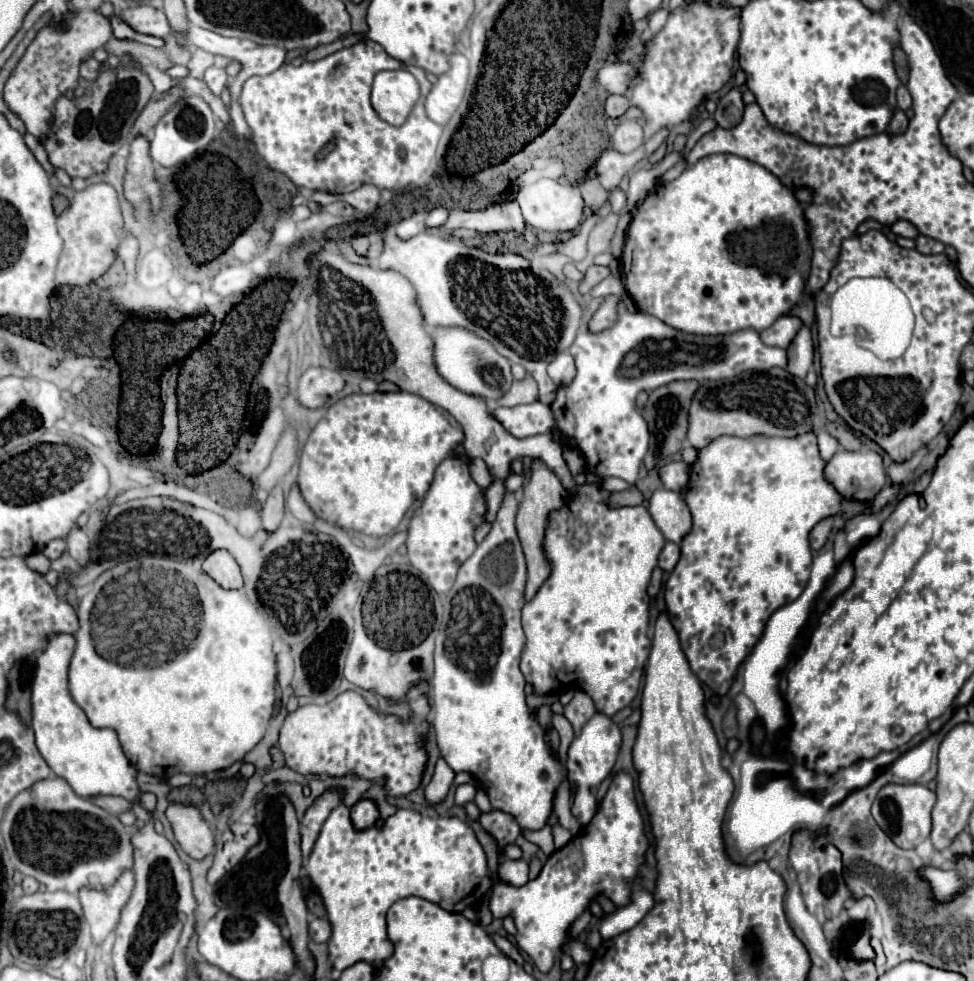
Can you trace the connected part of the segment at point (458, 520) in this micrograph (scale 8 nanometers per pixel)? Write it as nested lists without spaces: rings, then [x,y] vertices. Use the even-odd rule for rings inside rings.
[[[449,456],[437,466],[433,484],[407,528],[409,562],[427,576],[437,592],[447,592],[451,588],[461,564],[475,552],[477,544],[473,532],[486,513],[484,492],[471,478],[468,464],[468,459]]]

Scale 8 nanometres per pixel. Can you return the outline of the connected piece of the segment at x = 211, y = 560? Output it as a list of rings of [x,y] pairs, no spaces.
[[[215,550],[211,552],[205,562],[203,570],[221,586],[221,588],[241,588],[243,586],[243,576],[233,560],[233,556],[225,550]]]

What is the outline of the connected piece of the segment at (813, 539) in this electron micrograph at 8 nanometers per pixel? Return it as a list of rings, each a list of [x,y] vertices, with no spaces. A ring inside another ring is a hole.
[[[825,518],[825,520],[821,520],[821,522],[811,530],[809,542],[811,542],[811,548],[813,548],[813,550],[821,550],[821,548],[823,548],[823,544],[827,542],[827,536],[829,536],[831,528],[833,528],[833,518]]]

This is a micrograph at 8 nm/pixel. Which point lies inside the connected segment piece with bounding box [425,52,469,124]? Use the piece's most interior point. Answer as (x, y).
(444, 99)

